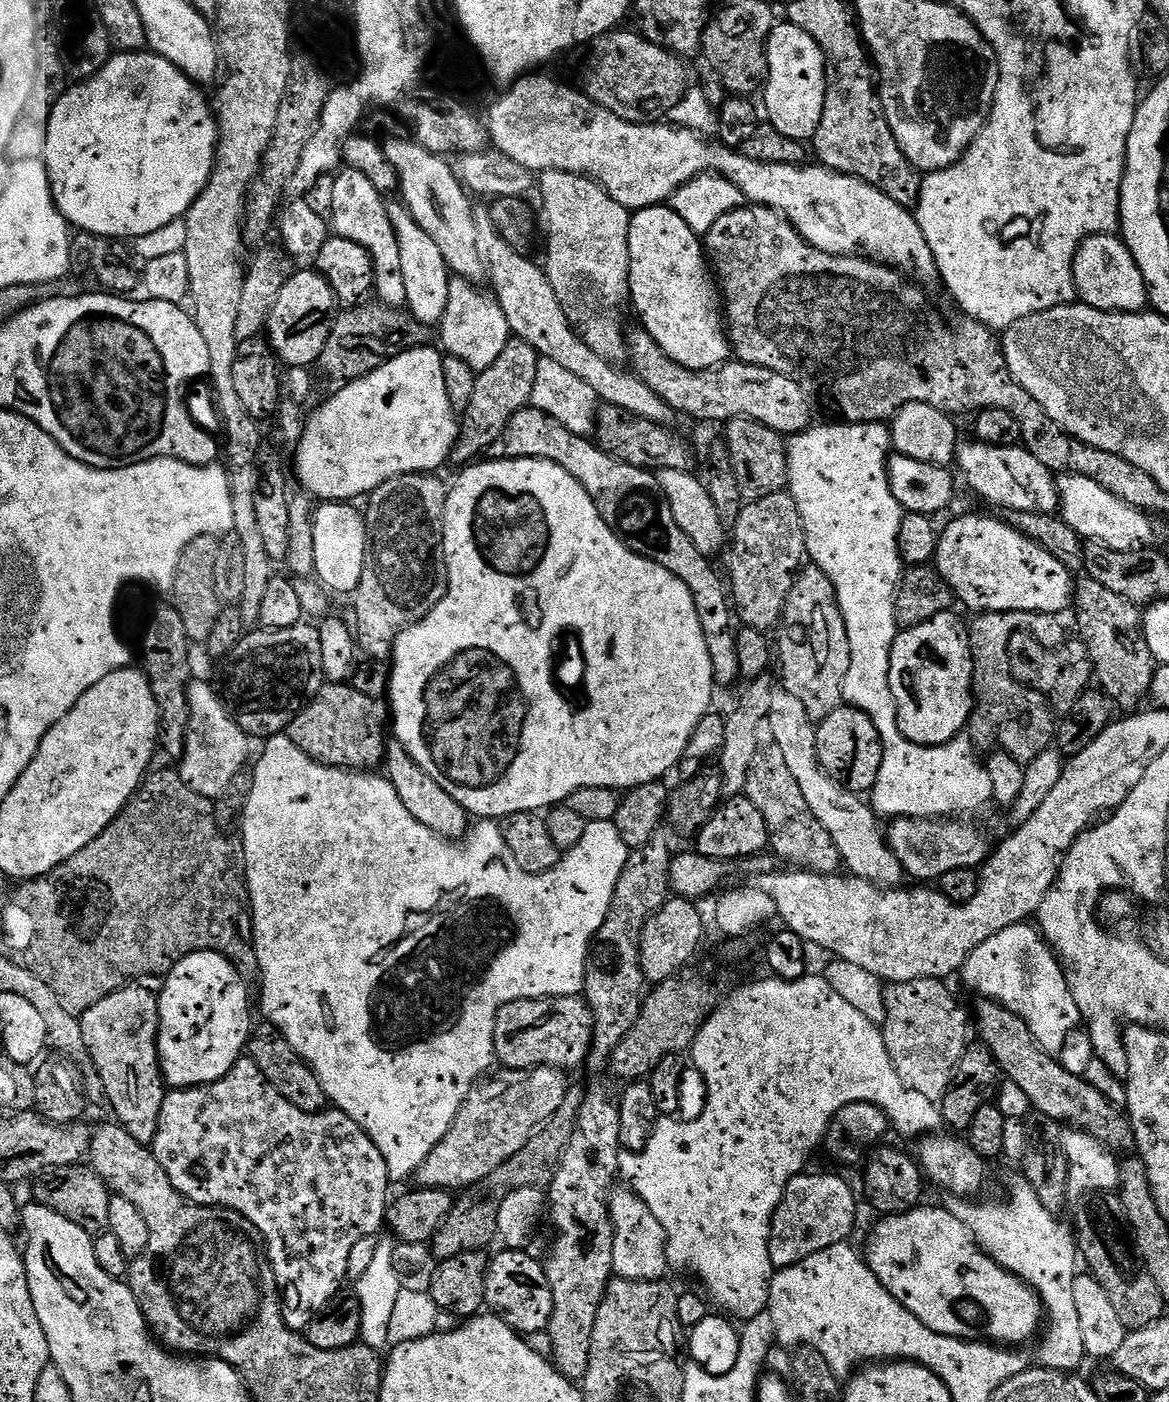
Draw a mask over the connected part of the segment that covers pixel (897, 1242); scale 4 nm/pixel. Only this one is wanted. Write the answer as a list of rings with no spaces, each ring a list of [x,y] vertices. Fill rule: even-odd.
[[[921,1206],[897,1216],[880,1218],[868,1240],[866,1259],[878,1282],[886,1286],[889,1294],[900,1303],[901,1309],[907,1315],[918,1318],[918,1322],[930,1326],[932,1332],[959,1340],[1024,1346],[1036,1331],[1041,1331],[1046,1313],[1035,1290],[1005,1270],[993,1256],[989,1256],[976,1243],[967,1226],[947,1207]]]

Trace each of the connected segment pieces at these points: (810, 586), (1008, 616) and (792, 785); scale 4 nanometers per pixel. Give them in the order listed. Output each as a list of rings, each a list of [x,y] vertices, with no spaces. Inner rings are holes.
[[[815,566],[801,567],[800,575],[796,577],[786,598],[784,615],[780,617],[778,625],[779,632],[778,668],[780,664],[780,676],[784,679],[783,691],[798,698],[798,702],[802,702],[803,709],[814,722],[825,720],[835,708],[841,707],[844,699],[846,670],[850,670],[850,638],[846,634],[844,615],[836,601],[836,588],[830,578],[826,578],[823,570]]]
[[[981,612],[975,619],[967,629],[968,645],[972,651],[972,742],[980,750],[997,748],[1009,752],[1018,763],[1027,766],[1053,747],[1058,717],[1040,692],[1026,690],[1014,675],[1008,661],[1010,638],[1015,632],[1029,632],[1042,642],[1042,646],[1056,648],[1064,643],[1066,633],[1051,612]]]
[[[773,746],[756,752],[753,762],[750,762],[744,795],[761,811],[762,818],[766,821],[769,849],[775,857],[781,861],[789,860],[792,863],[789,865],[799,866],[809,872],[836,874],[841,871],[842,861],[838,846],[834,846],[834,838],[826,834],[822,822],[814,817],[794,774],[787,769],[782,750]]]

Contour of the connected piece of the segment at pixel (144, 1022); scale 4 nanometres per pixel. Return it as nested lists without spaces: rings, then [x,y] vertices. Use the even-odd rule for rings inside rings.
[[[141,976],[139,980],[124,985],[117,992],[111,992],[102,1002],[94,1002],[90,1010],[79,1017],[82,1038],[96,1068],[98,1078],[102,1078],[106,1104],[112,1107],[115,1123],[120,1124],[130,1138],[151,1145],[158,1134],[158,1118],[162,1114],[162,1102],[166,1095],[164,1072],[160,1069],[160,998],[161,977]]]

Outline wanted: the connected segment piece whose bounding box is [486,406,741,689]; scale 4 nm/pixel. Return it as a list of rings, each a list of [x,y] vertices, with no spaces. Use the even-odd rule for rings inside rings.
[[[531,406],[518,410],[518,414],[510,418],[506,430],[502,430],[500,437],[488,447],[486,456],[490,460],[549,460],[569,472],[584,487],[586,494],[590,494],[594,506],[598,506],[598,514],[602,514],[629,550],[670,570],[670,574],[678,577],[690,590],[702,622],[702,638],[706,638],[706,650],[710,650],[712,683],[717,689],[735,686],[736,680],[741,679],[737,625],[725,577],[723,580],[712,569],[713,561],[703,556],[698,546],[686,538],[682,526],[674,522],[670,502],[655,471],[622,462],[616,456],[603,452],[600,445],[589,437],[566,430],[562,422],[554,422],[550,414],[542,414],[542,410]]]

